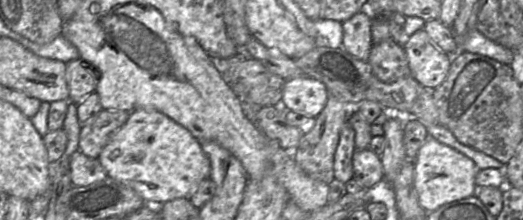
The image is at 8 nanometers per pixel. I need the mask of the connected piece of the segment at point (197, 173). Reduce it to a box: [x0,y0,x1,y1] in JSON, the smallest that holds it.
[97,110,211,204]

